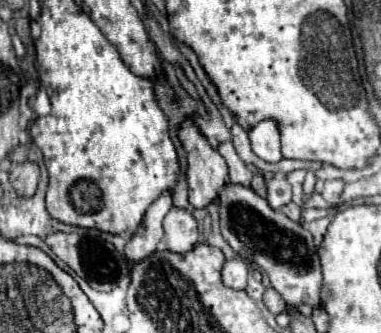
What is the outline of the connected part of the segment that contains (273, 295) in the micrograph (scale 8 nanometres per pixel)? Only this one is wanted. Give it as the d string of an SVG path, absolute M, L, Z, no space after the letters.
M269 287L269 289L265 291L265 295L263 295L263 303L267 305L267 309L269 309L273 315L281 313L281 311L287 307L287 303L283 301L283 297L281 297L273 287Z

